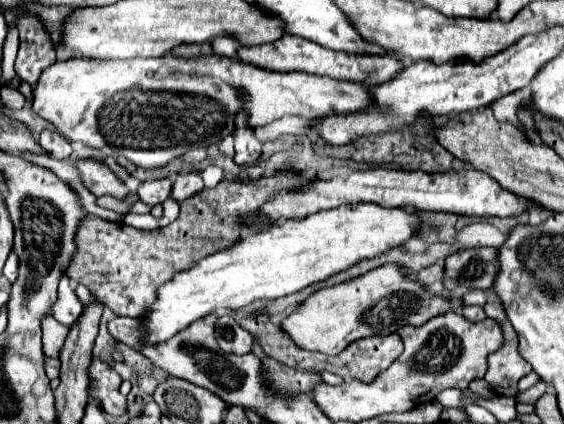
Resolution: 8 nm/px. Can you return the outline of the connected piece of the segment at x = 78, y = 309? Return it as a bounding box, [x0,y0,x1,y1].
[53,278,85,328]

